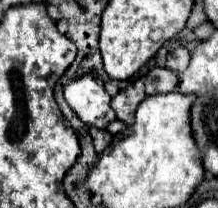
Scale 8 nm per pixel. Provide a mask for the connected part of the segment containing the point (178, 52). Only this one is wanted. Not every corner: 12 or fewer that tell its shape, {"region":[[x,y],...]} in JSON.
{"region":[[176,47],[168,53],[166,67],[178,75],[188,67],[190,51]]}

